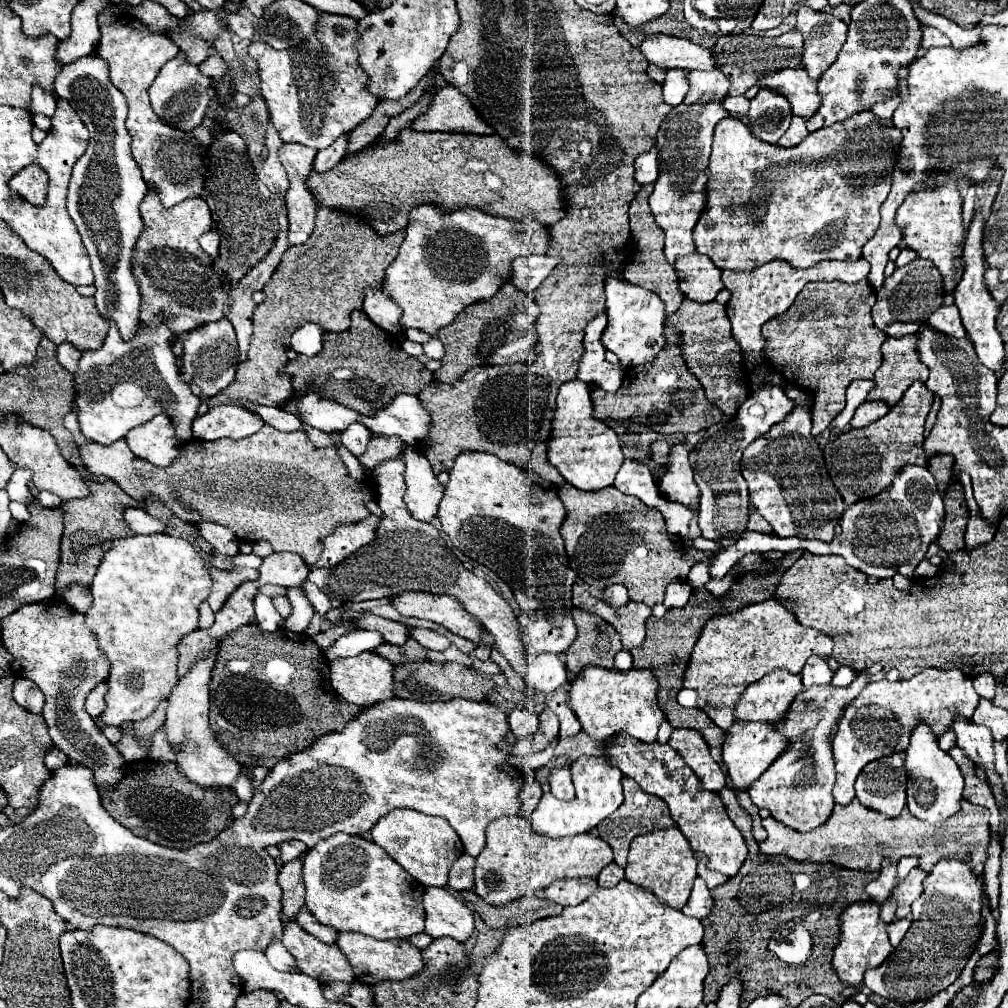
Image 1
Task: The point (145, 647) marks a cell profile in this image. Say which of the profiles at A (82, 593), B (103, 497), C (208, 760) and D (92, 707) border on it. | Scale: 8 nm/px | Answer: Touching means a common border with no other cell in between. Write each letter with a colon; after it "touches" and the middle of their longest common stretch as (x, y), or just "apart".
A: touches (92, 599)
B: touches (106, 553)
C: touches (172, 687)
D: touches (104, 700)

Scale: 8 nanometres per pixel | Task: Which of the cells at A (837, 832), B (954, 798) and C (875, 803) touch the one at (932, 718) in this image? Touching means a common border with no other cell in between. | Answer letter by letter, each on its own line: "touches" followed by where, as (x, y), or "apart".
A: touches (845, 804)
B: touches (912, 729)
C: touches (872, 761)

